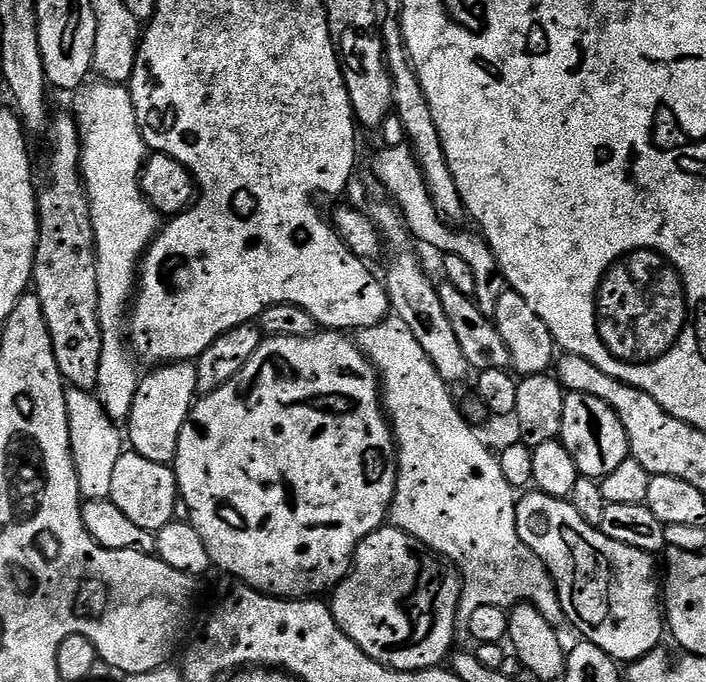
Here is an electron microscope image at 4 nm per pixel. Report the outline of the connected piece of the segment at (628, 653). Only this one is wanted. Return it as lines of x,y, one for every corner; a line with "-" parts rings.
539,490
525,491
517,499
516,529
521,542
534,550
552,575
565,621
569,625
572,623
587,643
598,646
617,662
640,660
647,652
655,652
661,647
660,639
666,636
666,616
658,595
656,564
652,561
655,559
649,553
614,542
614,538
606,538
606,534
602,534
597,525
586,522
586,518
582,518
567,499

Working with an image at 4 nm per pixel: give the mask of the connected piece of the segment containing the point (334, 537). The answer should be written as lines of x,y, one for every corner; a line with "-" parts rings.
320,330
314,336
268,336
261,339
258,350
250,358
250,362
246,362
246,366
242,366
242,370
238,370
238,374
234,374
234,378
230,378
230,382
226,382
226,386
222,386
218,390
201,395
197,399
192,415
182,426
182,434
178,434
178,450
176,451
176,463
174,471
176,474
176,486
178,489
179,499
188,507
187,519
198,530
198,534
202,534
202,542
206,542
206,550
210,554
213,565
230,575
236,576
237,581
249,584
251,588
256,588
260,592
266,592
270,596
278,596
281,598
316,598
321,594
327,593
329,590
335,589
336,585
348,575
356,554
356,547
363,542
371,533
376,531
389,519
390,509
392,507
392,499
396,493
396,441
392,435
392,425
382,407
382,381
378,375
378,369
372,365
371,360
356,347
351,339
348,340
347,335
341,334
336,330

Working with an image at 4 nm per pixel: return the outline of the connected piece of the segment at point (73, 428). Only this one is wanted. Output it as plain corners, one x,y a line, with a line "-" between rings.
69,387
65,391
64,397
66,398
66,414
70,430
70,450
78,474
80,495
85,501
106,500
110,494
114,465
126,450
125,437
100,405
99,396
92,392
83,392

